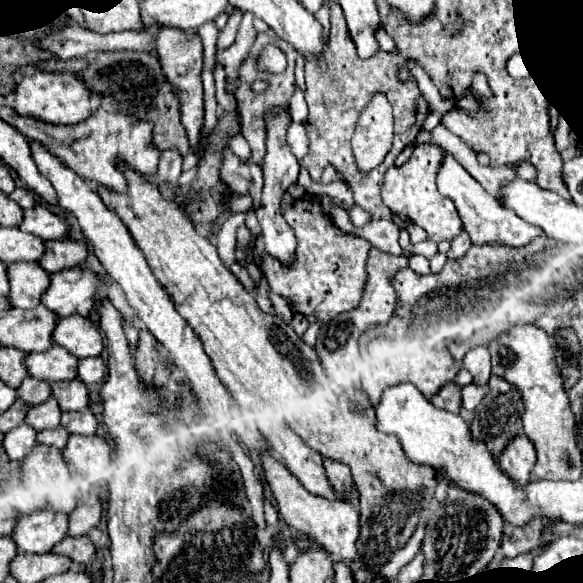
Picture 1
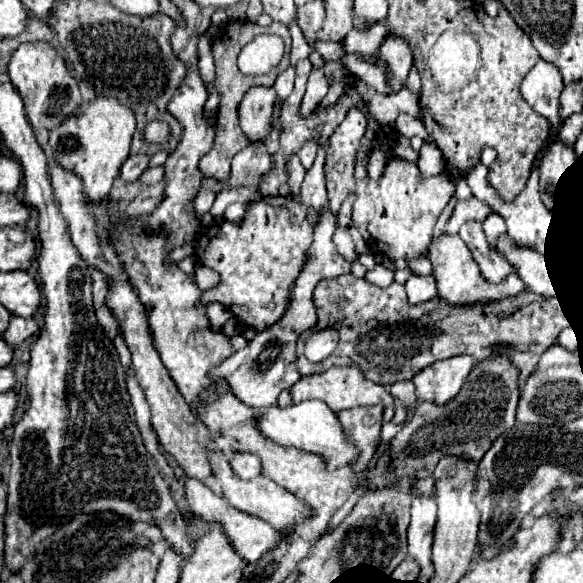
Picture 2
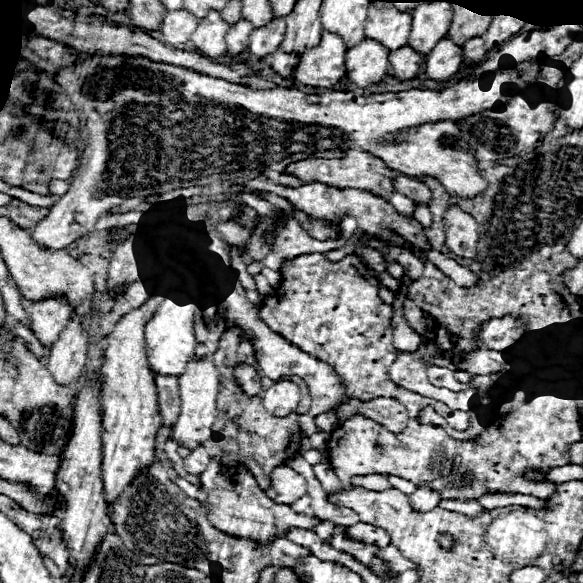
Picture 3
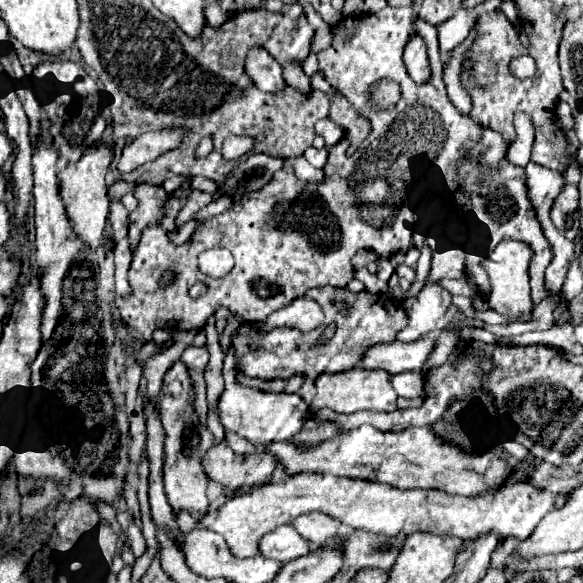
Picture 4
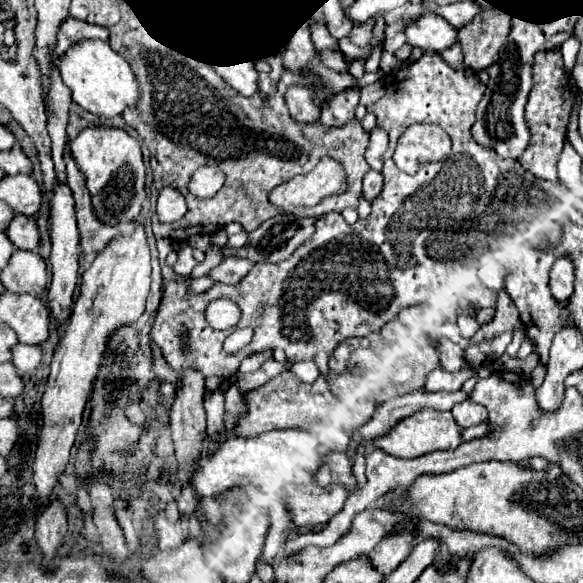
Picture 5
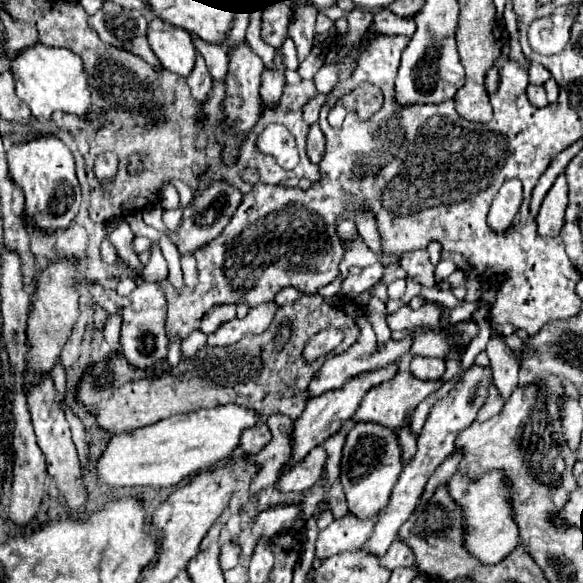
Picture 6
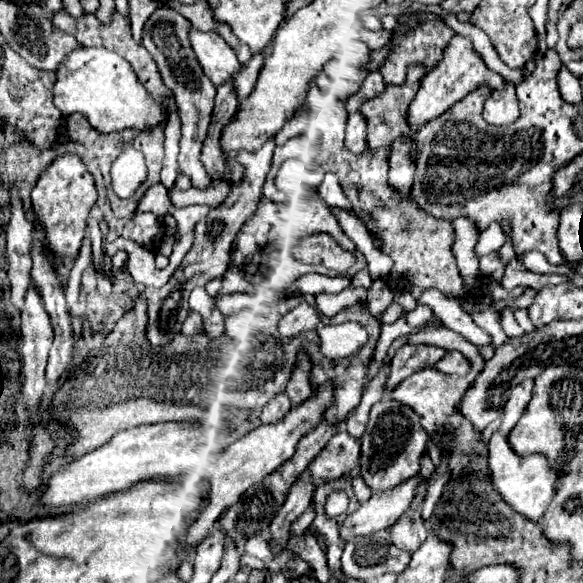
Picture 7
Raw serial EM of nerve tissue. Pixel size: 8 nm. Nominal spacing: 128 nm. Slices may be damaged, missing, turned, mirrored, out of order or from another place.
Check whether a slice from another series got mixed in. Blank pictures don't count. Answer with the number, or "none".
none

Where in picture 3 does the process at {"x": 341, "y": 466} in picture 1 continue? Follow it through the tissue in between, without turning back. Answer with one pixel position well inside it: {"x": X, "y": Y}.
{"x": 135, "y": 295}

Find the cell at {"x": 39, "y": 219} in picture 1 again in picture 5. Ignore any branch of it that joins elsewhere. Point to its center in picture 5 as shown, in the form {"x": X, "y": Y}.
{"x": 21, "y": 192}

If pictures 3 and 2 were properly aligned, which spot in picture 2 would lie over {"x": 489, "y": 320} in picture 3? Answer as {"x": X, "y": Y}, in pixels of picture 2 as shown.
{"x": 242, "y": 105}

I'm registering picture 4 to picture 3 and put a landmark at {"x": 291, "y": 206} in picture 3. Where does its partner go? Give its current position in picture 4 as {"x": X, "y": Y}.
{"x": 150, "y": 301}

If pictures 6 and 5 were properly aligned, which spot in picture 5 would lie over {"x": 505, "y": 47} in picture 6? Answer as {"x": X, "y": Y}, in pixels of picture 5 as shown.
{"x": 576, "y": 109}

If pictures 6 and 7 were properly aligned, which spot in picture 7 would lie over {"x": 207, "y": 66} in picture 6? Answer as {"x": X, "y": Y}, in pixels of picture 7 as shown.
{"x": 237, "y": 67}

